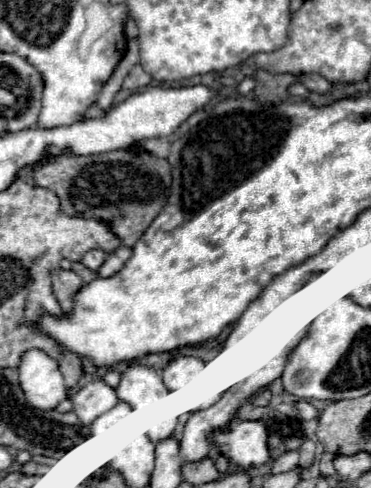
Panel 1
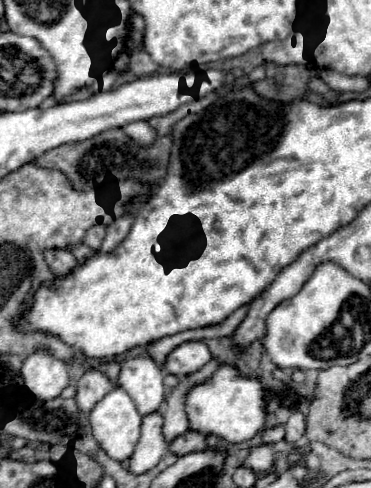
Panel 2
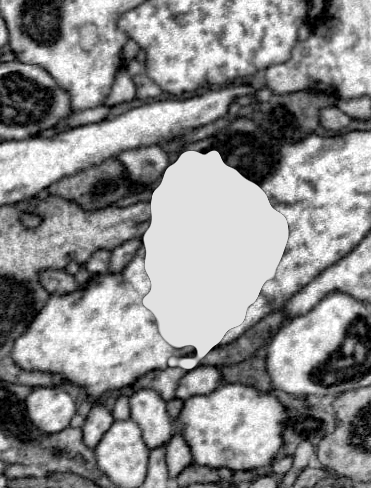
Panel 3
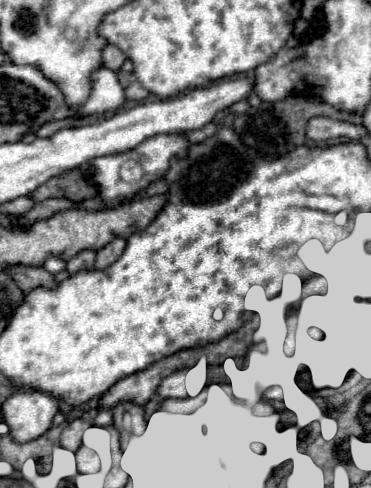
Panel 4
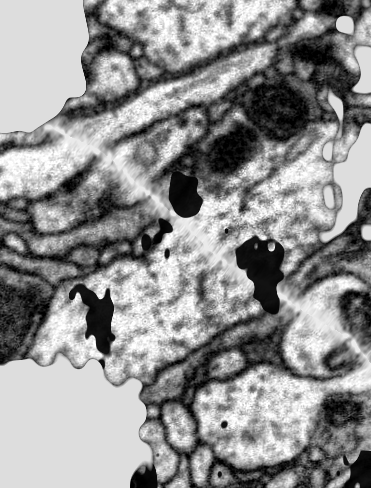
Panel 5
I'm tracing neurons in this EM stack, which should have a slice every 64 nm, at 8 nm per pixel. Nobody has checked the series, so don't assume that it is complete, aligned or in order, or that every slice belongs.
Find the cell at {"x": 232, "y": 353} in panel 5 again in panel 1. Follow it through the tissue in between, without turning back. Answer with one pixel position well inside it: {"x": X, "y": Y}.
{"x": 184, "y": 374}

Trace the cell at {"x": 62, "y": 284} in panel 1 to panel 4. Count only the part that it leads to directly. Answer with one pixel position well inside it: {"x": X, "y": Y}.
{"x": 27, "y": 278}

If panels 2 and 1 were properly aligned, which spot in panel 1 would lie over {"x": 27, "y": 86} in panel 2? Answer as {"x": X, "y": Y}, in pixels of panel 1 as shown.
{"x": 23, "y": 105}

